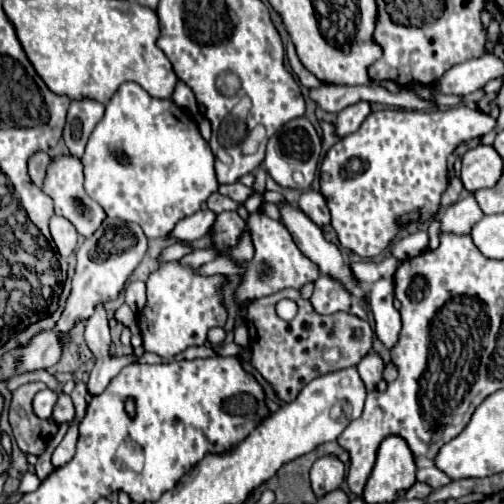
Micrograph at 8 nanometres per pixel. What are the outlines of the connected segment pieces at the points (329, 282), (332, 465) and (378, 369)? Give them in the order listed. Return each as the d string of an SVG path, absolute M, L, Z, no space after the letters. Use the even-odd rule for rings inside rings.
M321 274L315 280L315 290L311 296L311 306L319 314L335 314L339 310L349 310L353 302L353 294L341 286L341 282L329 278L327 274Z
M335 456L317 458L311 466L311 488L317 498L339 488L345 478L345 466Z
M369 352L365 358L361 358L361 362L359 362L357 368L359 368L361 380L363 380L363 382L367 384L367 388L371 390L371 388L381 380L381 374L383 374L385 364L383 364L383 360L381 360L379 354Z

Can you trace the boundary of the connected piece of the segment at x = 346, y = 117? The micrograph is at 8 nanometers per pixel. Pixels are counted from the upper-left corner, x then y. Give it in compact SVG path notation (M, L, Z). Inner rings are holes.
M357 102L357 104L351 104L347 108L343 108L339 114L337 114L337 122L335 122L335 136L343 138L351 132L355 132L361 122L365 120L365 116L369 114L369 104L367 102Z

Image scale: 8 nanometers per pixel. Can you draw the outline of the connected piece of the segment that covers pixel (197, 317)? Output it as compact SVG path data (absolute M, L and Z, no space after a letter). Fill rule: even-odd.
M167 262L153 272L147 280L147 306L139 312L145 352L171 360L189 346L205 344L207 330L211 326L223 326L227 318L217 294L217 288L223 282L221 276L203 278L195 274L193 268L181 266L179 262Z

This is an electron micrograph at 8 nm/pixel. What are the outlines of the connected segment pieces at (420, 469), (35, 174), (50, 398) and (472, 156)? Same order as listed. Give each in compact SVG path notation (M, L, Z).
M426 456L417 458L416 466L416 479L419 480L419 482L425 482L425 484L433 486L435 490L441 488L441 486L447 486L447 484L451 482L451 478L437 468L435 461L433 461L432 465L431 459L428 459Z
M37 152L37 154L33 154L33 158L29 158L27 170L29 170L29 178L31 178L31 182L33 182L35 186L41 186L41 184L43 184L45 168L47 168L49 162L51 162L51 158L49 158L49 154L45 154L45 152Z
M41 390L35 398L33 398L33 412L41 418L41 420L47 420L53 412L53 406L57 402L57 394L53 390Z
M475 146L463 154L461 182L465 190L475 192L481 188L493 188L503 172L503 160L493 146Z

